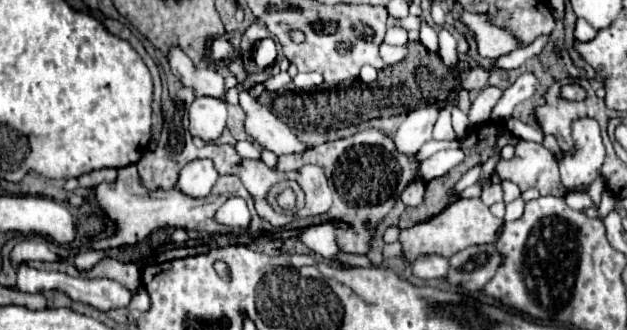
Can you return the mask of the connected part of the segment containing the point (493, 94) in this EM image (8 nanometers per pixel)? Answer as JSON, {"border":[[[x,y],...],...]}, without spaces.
{"border":[[[486,87],[478,93],[478,97],[472,101],[472,109],[470,109],[470,123],[486,123],[490,119],[490,113],[494,109],[494,103],[498,103],[498,99],[502,97],[502,89],[498,87]]]}

